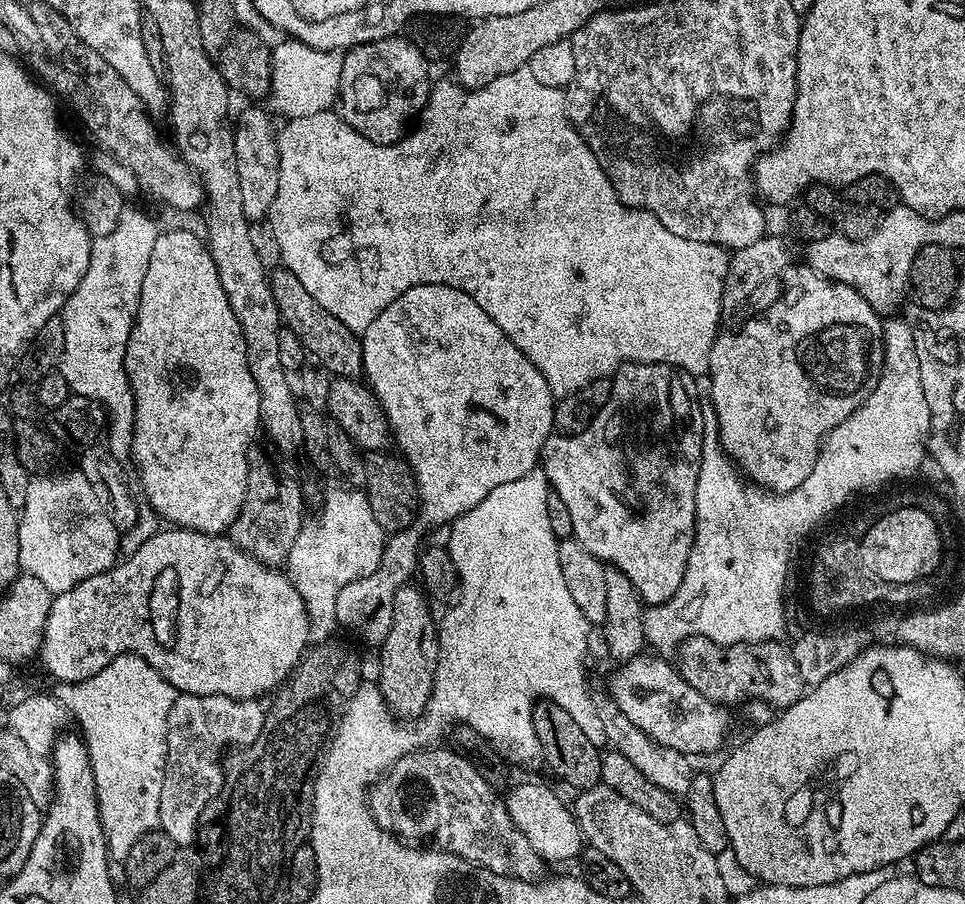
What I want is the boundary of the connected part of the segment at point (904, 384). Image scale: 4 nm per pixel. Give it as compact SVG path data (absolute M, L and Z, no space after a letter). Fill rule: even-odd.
M887 320L882 324L882 367L879 369L878 375L875 377L874 383L871 385L870 391L861 400L860 405L854 409L833 432L829 432L824 437L820 453L816 456L814 466L810 470L810 474L806 478L806 482L802 482L802 486L798 486L793 492L787 494L771 493L767 490L751 488L741 476L736 466L729 457L725 454L724 448L720 444L720 427L718 426L718 414L714 410L711 399L704 398L699 401L698 407L702 414L702 458L700 459L700 469L698 470L698 482L696 483L696 538L692 541L692 549L688 555L686 562L686 570L682 582L678 586L678 590L664 604L653 604L645 611L644 614L644 638L649 645L652 644L657 653L668 654L664 652L675 653L679 649L680 644L691 636L705 636L710 638L715 644L753 644L756 640L775 640L783 637L785 633L780 629L780 583L781 576L784 576L785 556L787 556L788 548L795 543L796 537L800 536L812 525L812 520L816 520L818 516L822 516L822 512L828 512L830 508L834 508L836 504L843 503L844 496L847 496L852 489L864 487L864 485L876 484L877 481L884 480L884 477L892 476L895 473L912 472L916 468L917 461L921 458L921 441L927 440L932 427L930 426L930 406L926 406L926 394L922 394L922 374L920 373L920 348L918 340L916 344L916 336L912 333L912 328L904 320Z

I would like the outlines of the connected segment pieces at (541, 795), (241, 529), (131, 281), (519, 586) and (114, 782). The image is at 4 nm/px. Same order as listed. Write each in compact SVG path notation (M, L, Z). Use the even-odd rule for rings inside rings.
M520 784L509 787L506 792L508 813L530 842L534 850L546 862L552 860L575 861L582 851L580 826L573 809L564 805L564 800L552 788L544 784ZM508 795L508 796L507 796Z
M259 446L248 449L248 489L242 502L242 510L230 529L230 539L236 547L250 554L267 568L279 569L287 565L290 546L300 530L304 512L304 498L300 486L292 476L283 476L268 461Z
M129 207L120 215L110 234L93 239L90 266L82 282L78 282L78 290L74 290L62 309L66 346L58 370L66 378L69 393L85 396L102 405L110 425L106 447L121 462L129 459L136 421L136 403L124 369L126 346L136 323L142 278L146 278L146 266L150 266L150 254L154 251L157 235L155 222L146 213Z
M538 466L519 480L492 490L476 506L476 512L470 509L472 516L464 514L453 521L460 524L460 552L456 552L454 562L458 600L440 618L437 629L437 636L441 637L456 632L456 624L484 624L484 680L488 680L488 692L492 692L492 700L496 700L492 708L504 708L504 712L508 712L508 732L504 732L504 736L496 732L496 736L487 737L493 747L502 752L508 750L507 755L522 764L539 765L543 759L533 726L533 706L540 699L562 707L596 747L607 745L602 718L586 682L585 658L592 625L575 605L563 581L562 568L558 564L558 539L552 532L546 507L549 491L548 476L543 467Z
M125 654L114 658L110 666L98 670L90 678L77 684L64 684L57 687L54 695L69 717L76 719L79 735L88 748L92 760L92 773L96 783L96 804L100 808L100 824L105 833L112 832L154 832L160 826L160 799L164 781L164 763L168 753L168 731L166 722L170 706L174 706L177 690L170 686L141 656Z

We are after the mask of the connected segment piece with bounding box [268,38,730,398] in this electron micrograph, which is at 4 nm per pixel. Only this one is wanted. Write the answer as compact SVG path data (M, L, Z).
M291 38L285 39L283 43L272 51L272 84L268 95L268 102L270 102L273 108L271 108L271 111L275 115L282 114L288 118L297 118L297 120L290 121L284 129L281 127L276 137L280 165L278 166L278 194L274 198L274 206L270 213L272 236L276 239L276 248L280 251L281 258L284 259L281 260L283 267L290 269L294 274L294 278L298 278L298 282L302 282L302 286L306 286L307 292L318 301L318 306L326 306L326 310L330 310L330 314L334 314L334 318L338 318L338 322L342 322L342 326L346 326L351 332L363 334L370 326L370 322L374 322L374 318L378 318L378 314L382 310L386 310L386 306L390 306L390 302L394 302L394 298L406 294L406 290L410 290L414 286L422 286L423 284L454 286L466 294L470 294L470 298L474 298L474 302L478 302L478 306L482 306L482 310L486 310L486 314L490 314L490 318L494 318L494 322L500 327L502 334L506 334L506 338L510 338L510 342L514 342L514 346L518 346L518 350L522 350L522 354L526 354L526 358L530 358L530 362L534 362L534 366L538 366L542 378L546 378L552 395L556 398L574 394L578 390L582 390L582 386L592 384L595 380L611 377L622 364L670 364L673 368L683 370L689 377L700 375L703 377L707 373L708 356L712 353L712 343L715 342L718 335L716 327L722 323L720 297L714 294L714 290L719 289L720 285L724 283L724 272L728 268L730 259L729 253L723 248L717 248L715 244L690 242L686 238L678 238L674 234L670 234L670 230L666 230L666 226L662 226L662 222L658 222L658 218L654 218L654 214L650 214L641 208L627 208L618 198L614 186L610 186L602 166L598 166L598 158L594 158L590 146L586 146L584 139L576 132L575 126L569 122L566 96L561 89L542 86L542 83L538 82L528 67L525 66L513 72L507 72L505 76L498 77L485 88L468 90L460 94L464 96L429 95L427 102L424 103L424 108L415 121L414 127L397 144L375 144L367 140L362 134L355 132L344 121L344 117L340 115L339 111L324 112L331 105L333 107L337 103L340 93L343 61L344 58L341 53L324 52L318 48L310 47L309 44L302 43L300 40L293 40Z

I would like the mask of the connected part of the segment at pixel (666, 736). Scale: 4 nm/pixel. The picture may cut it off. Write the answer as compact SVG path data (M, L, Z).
M641 654L632 660L625 660L612 676L608 688L610 699L616 703L618 710L662 746L678 750L683 756L696 758L699 752L712 752L724 740L728 732L727 707L710 702L694 686L682 679L679 671L667 664L667 659L659 655Z

